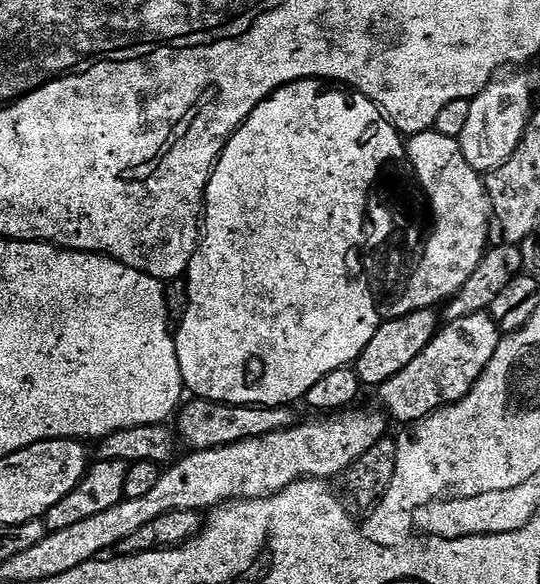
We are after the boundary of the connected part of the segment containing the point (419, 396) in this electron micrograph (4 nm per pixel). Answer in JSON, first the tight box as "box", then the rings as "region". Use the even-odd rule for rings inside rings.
{"box":[378,312,501,424],"region":[[[488,312],[462,316],[462,320],[441,325],[430,344],[398,376],[390,376],[378,387],[381,404],[388,406],[387,417],[393,423],[415,424],[444,406],[461,402],[482,376],[486,364],[490,364],[501,337],[501,330]]]}

